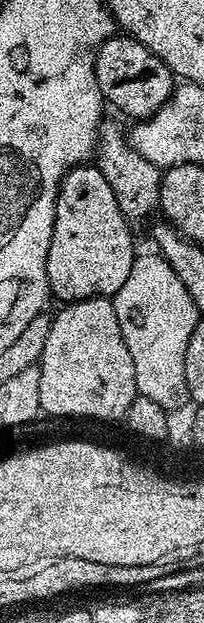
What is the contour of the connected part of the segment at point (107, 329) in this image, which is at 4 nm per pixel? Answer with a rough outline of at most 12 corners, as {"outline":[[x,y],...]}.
{"outline":[[112,298],[67,303],[47,333],[49,415],[117,419],[137,396]]}

